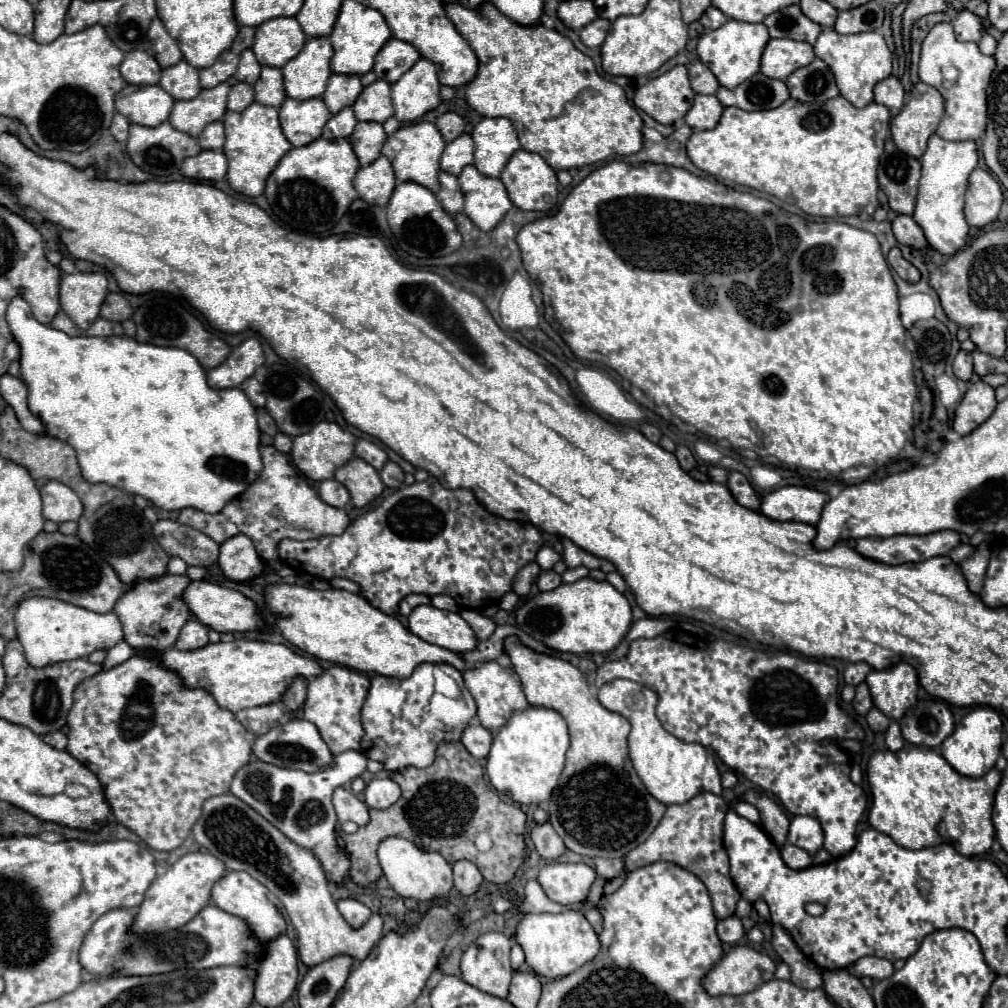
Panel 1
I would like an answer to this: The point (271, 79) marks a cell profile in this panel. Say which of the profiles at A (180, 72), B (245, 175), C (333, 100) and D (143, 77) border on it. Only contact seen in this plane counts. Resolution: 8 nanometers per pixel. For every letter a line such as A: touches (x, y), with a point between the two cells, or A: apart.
A: apart
B: touches (266, 105)
C: apart
D: apart

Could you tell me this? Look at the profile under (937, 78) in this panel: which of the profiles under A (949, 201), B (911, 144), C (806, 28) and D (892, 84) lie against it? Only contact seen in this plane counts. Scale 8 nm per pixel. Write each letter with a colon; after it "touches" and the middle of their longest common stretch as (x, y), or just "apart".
A: touches (955, 140)
B: touches (941, 97)
C: apart
D: apart

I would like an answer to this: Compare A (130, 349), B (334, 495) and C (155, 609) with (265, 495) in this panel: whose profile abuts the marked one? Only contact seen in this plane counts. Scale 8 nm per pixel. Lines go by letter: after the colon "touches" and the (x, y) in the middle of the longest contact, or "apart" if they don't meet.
A: touches (234, 497)
B: touches (329, 504)
C: apart

